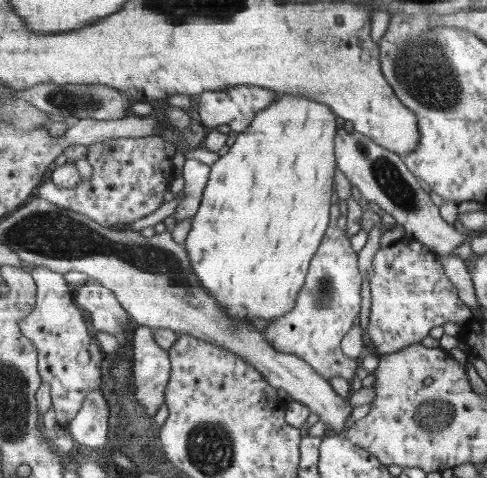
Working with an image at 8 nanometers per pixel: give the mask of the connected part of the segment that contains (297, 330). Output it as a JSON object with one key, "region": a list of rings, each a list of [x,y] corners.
{"region":[[[335,203],[326,237],[311,260],[306,284],[299,292],[295,309],[285,317],[279,317],[279,320],[271,320],[265,326],[264,333],[276,350],[302,357],[329,381],[341,376],[355,383],[355,373],[361,361],[343,351],[342,341],[361,313],[363,275],[359,271],[359,255],[351,247],[350,237],[337,223],[340,215],[341,207]]]}

